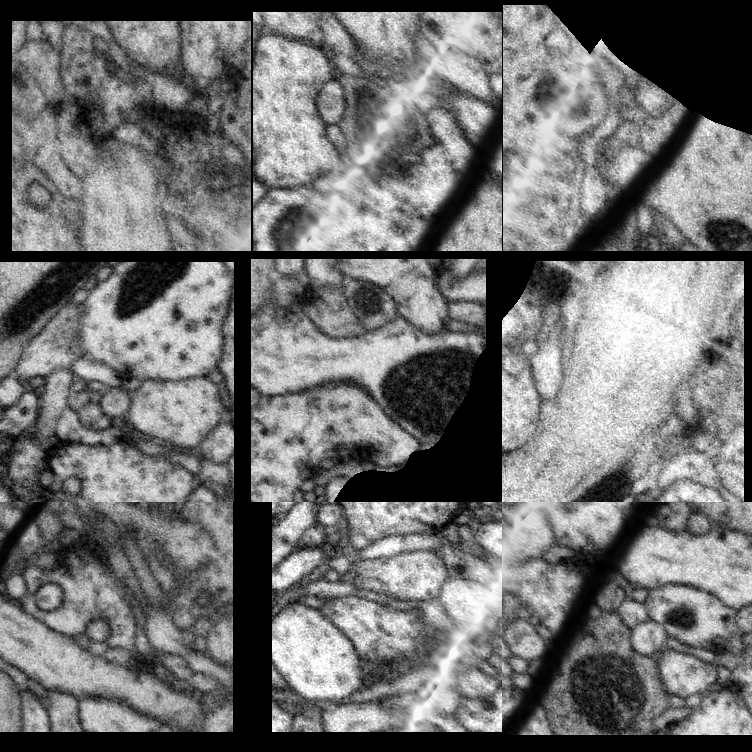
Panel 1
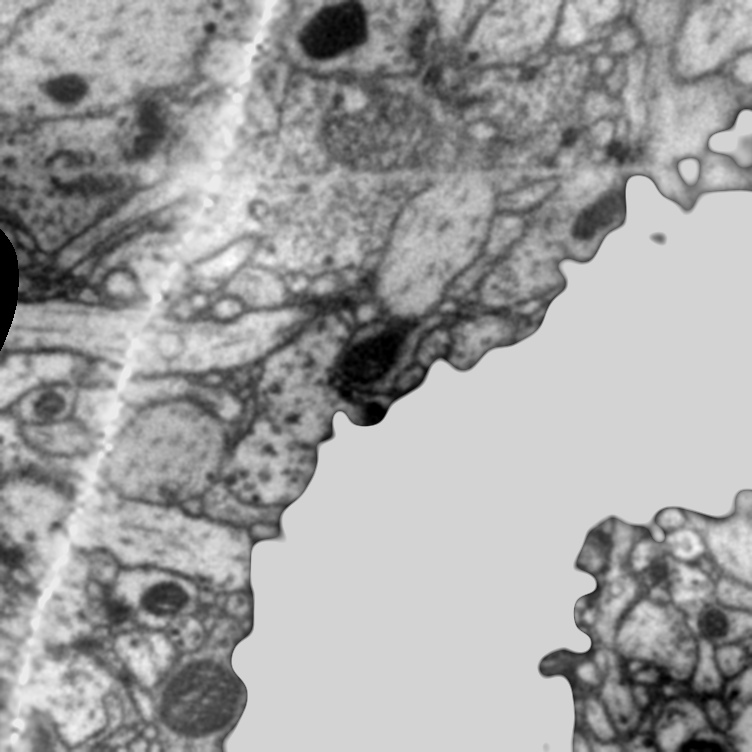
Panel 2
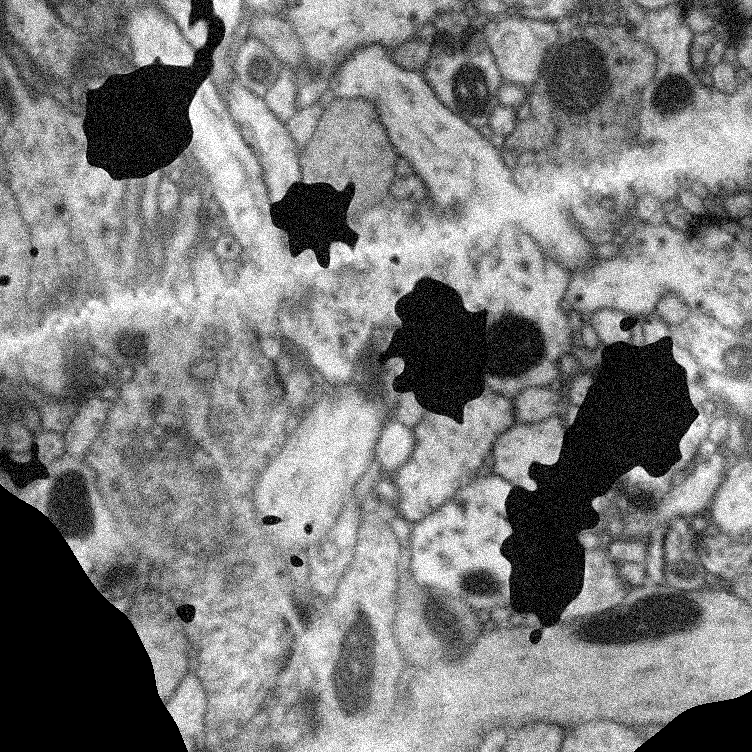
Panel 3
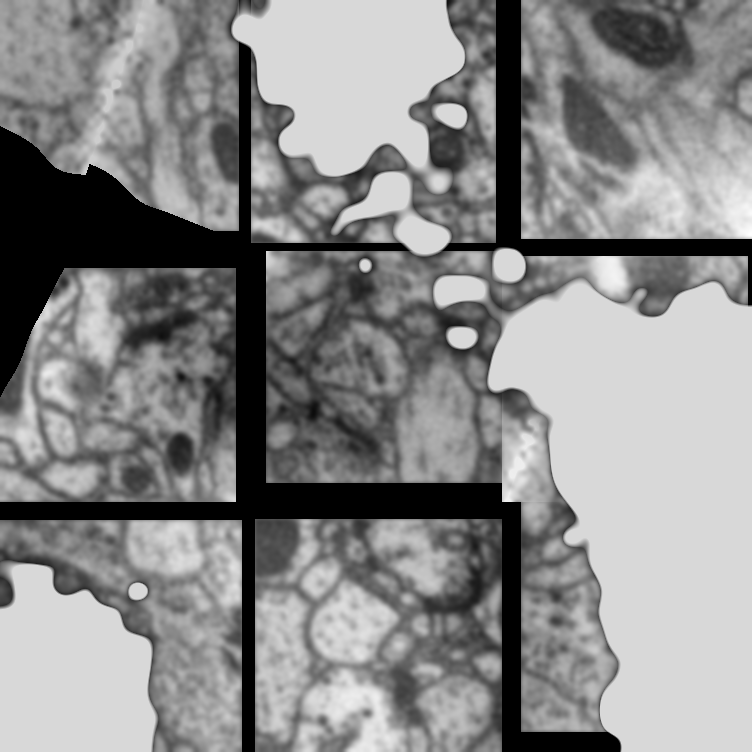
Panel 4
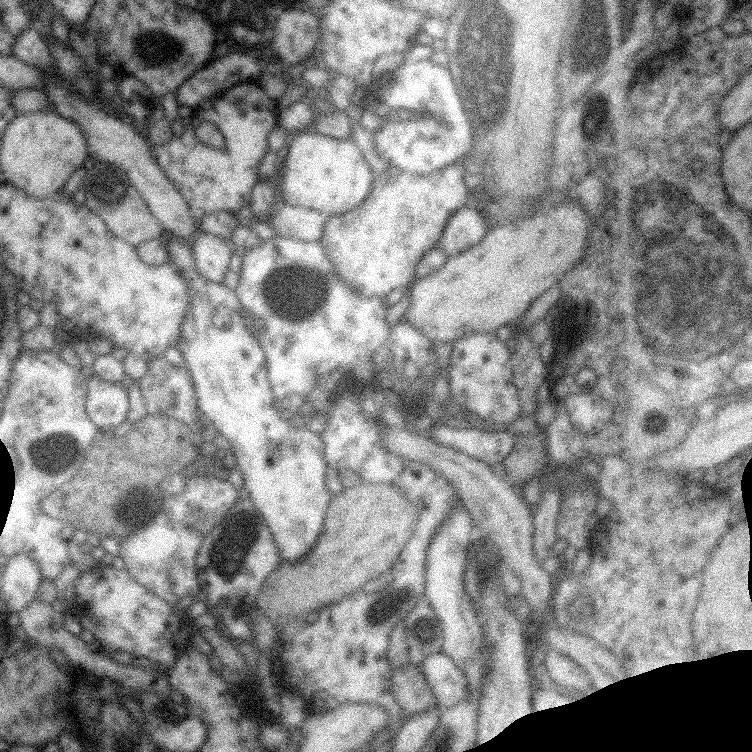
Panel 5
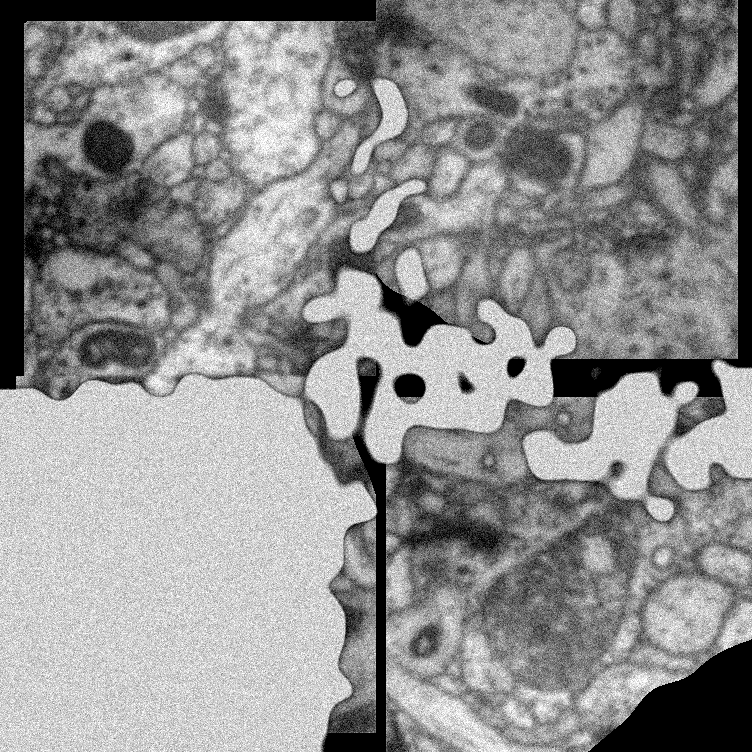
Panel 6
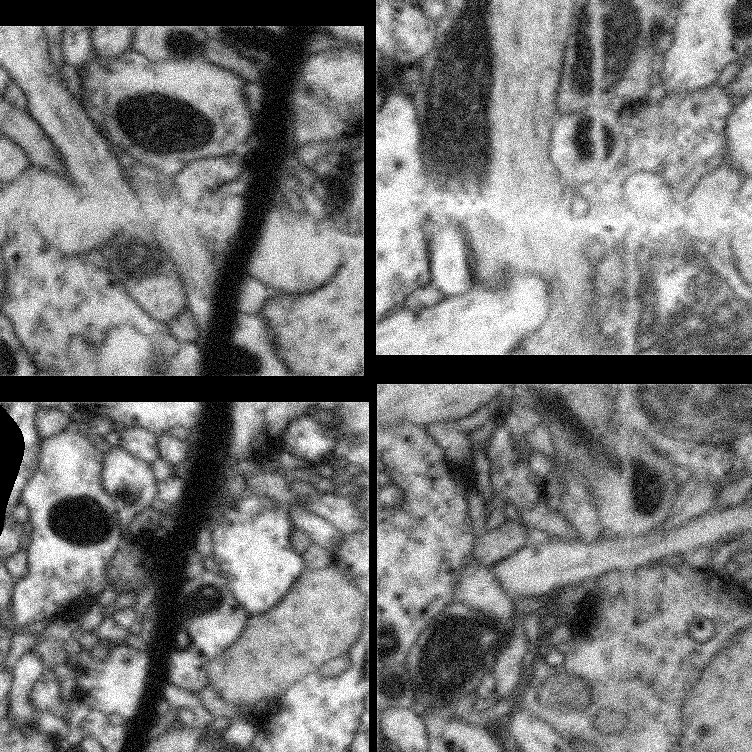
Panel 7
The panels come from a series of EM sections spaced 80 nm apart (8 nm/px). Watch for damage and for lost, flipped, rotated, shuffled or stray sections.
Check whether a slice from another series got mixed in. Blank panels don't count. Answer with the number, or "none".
none

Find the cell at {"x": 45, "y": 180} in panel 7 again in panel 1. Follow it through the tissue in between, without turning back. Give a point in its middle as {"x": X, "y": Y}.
{"x": 318, "y": 662}

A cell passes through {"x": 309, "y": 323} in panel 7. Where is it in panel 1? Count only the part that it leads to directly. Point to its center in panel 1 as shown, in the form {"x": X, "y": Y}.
{"x": 290, "y": 150}

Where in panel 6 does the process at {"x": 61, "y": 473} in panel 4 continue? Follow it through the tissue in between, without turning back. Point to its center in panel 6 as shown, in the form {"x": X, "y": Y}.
{"x": 450, "y": 167}

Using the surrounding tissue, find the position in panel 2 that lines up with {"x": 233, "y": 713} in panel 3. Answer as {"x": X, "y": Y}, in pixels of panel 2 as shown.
{"x": 596, "y": 74}

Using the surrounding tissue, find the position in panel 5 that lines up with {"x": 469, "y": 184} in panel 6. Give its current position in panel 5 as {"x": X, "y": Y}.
{"x": 459, "y": 658}

